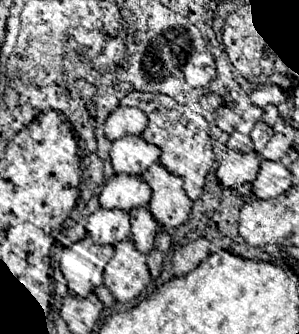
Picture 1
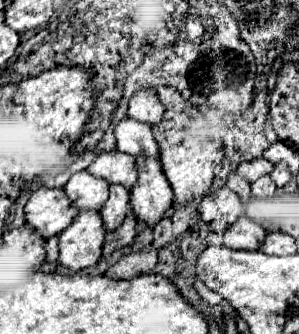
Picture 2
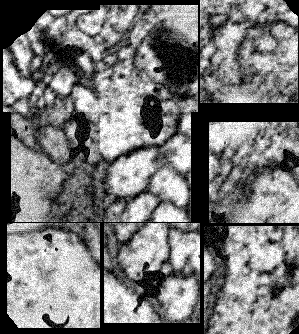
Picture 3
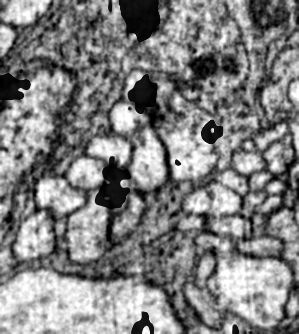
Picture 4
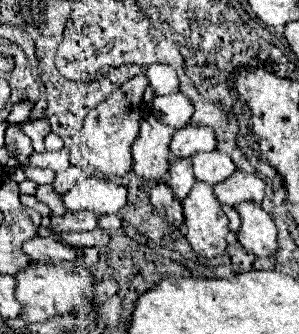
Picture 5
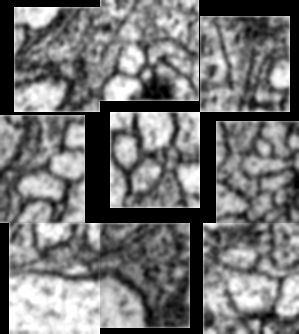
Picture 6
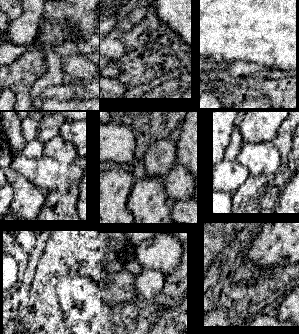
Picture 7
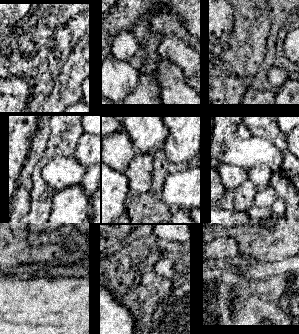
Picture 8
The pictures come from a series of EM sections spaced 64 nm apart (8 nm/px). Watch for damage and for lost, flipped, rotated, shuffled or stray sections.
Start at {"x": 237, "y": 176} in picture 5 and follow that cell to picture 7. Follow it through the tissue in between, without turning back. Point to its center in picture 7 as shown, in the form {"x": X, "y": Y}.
{"x": 261, "y": 158}

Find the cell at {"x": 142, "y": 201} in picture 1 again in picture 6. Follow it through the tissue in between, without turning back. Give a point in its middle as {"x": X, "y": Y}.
{"x": 80, "y": 135}

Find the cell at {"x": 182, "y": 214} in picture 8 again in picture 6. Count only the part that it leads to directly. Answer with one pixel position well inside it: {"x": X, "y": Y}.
{"x": 183, "y": 228}

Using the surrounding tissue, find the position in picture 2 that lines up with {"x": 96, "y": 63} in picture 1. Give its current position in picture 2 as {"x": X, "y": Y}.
{"x": 153, "y": 50}

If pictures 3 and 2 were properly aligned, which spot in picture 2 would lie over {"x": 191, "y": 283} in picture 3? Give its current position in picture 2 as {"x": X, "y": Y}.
{"x": 29, "y": 224}

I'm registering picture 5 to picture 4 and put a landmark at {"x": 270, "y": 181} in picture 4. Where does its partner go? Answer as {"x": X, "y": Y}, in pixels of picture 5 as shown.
{"x": 28, "y": 181}

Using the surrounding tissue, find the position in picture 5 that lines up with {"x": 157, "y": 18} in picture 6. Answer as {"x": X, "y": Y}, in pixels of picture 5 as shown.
{"x": 140, "y": 28}

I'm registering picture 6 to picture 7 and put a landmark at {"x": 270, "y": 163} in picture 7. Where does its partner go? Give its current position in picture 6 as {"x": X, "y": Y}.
{"x": 27, "y": 174}

